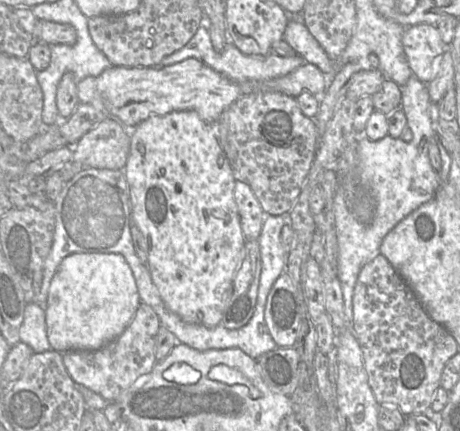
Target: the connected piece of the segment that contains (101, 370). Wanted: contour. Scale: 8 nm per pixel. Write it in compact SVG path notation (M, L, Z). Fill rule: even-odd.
M141 302L124 332L112 342L94 351L73 350L63 353L63 362L73 381L114 401L139 379L152 372L156 364L155 343L161 326L157 313Z

